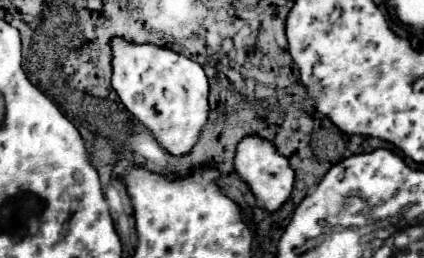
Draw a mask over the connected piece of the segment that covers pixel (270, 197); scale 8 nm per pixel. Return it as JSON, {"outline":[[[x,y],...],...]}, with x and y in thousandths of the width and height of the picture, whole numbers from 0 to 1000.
{"outline":[[[594,519],[594,527],[575,527],[566,543],[561,581],[557,581],[557,612],[552,612],[552,651],[571,682],[571,698],[585,705],[590,736],[599,744],[599,760],[623,783],[623,806],[632,822],[651,822],[689,744],[693,659],[684,651],[679,612],[665,605],[651,581],[651,566],[637,543],[618,535],[618,527]]]}

